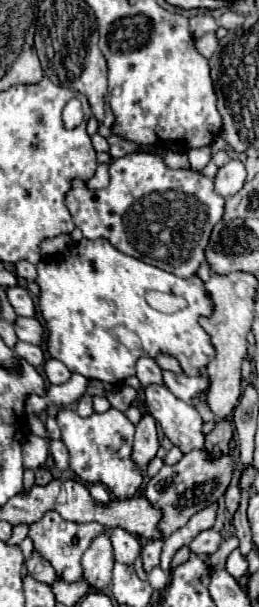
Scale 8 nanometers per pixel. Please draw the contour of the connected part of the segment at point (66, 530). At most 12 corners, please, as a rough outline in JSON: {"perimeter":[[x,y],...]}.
{"perimeter":[[56,511],[30,525],[30,539],[66,583],[100,523],[64,521]]}

